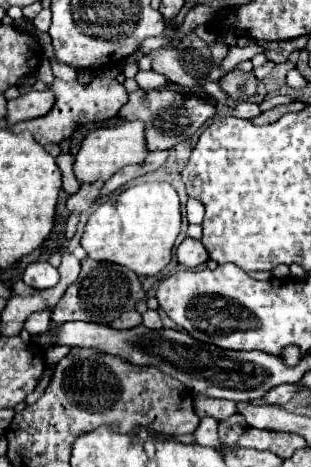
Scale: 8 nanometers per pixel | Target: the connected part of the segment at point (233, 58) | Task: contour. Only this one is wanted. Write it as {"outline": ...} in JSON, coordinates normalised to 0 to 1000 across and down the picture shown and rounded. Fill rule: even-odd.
{"outline":[[[797,94],[797,99],[785,99],[785,103],[746,99],[746,103],[733,107],[733,116],[727,116],[727,124],[707,133],[707,146],[714,146],[720,154],[740,154],[740,150],[752,150],[778,128],[804,128],[804,124],[823,120],[830,111],[842,111],[842,103],[823,99],[823,94]]]}

